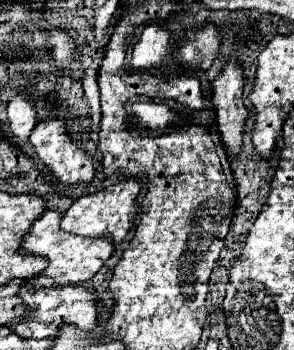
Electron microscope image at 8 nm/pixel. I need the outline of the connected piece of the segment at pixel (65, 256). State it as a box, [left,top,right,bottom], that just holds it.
[23,209,113,289]

